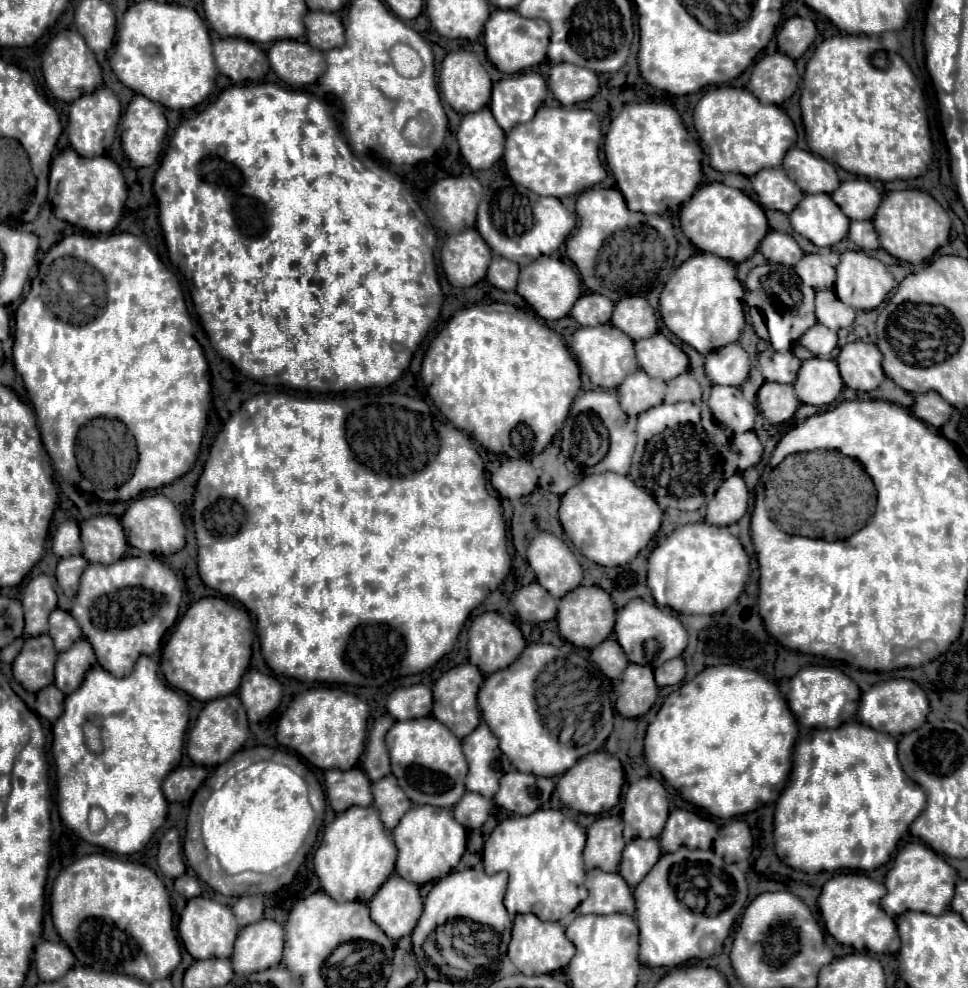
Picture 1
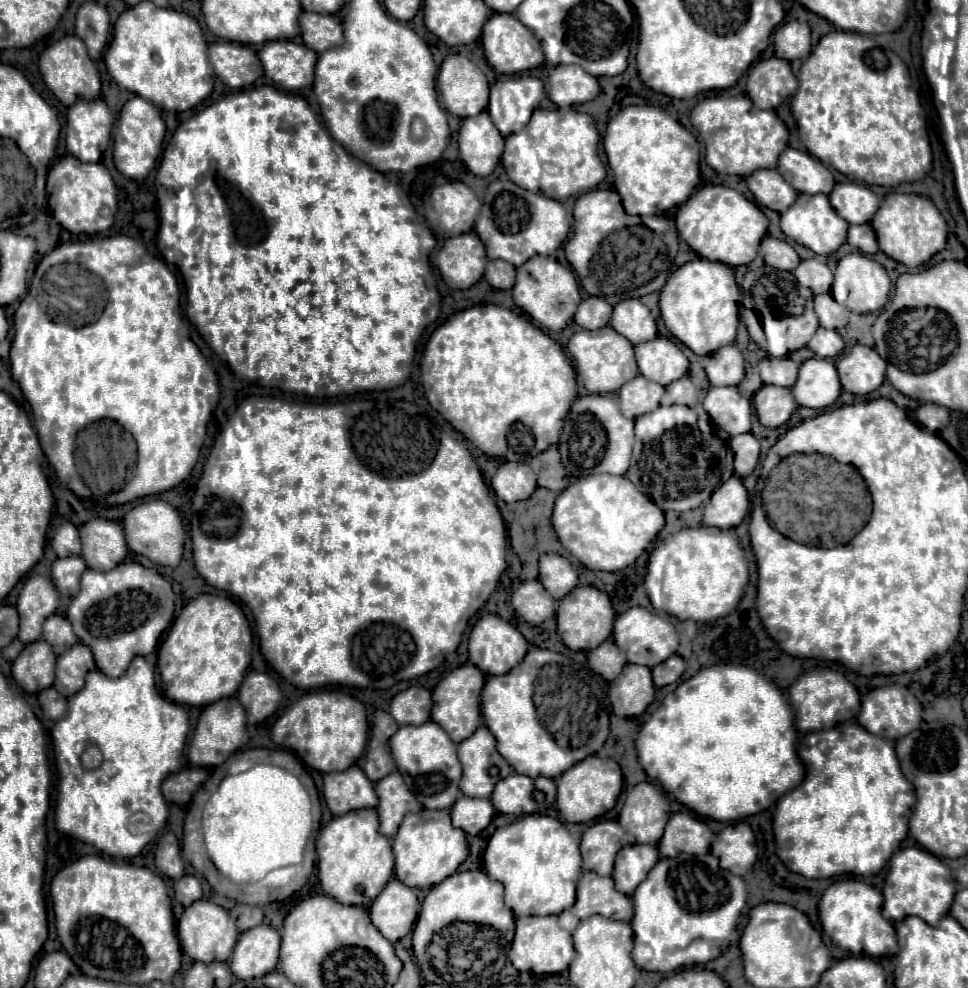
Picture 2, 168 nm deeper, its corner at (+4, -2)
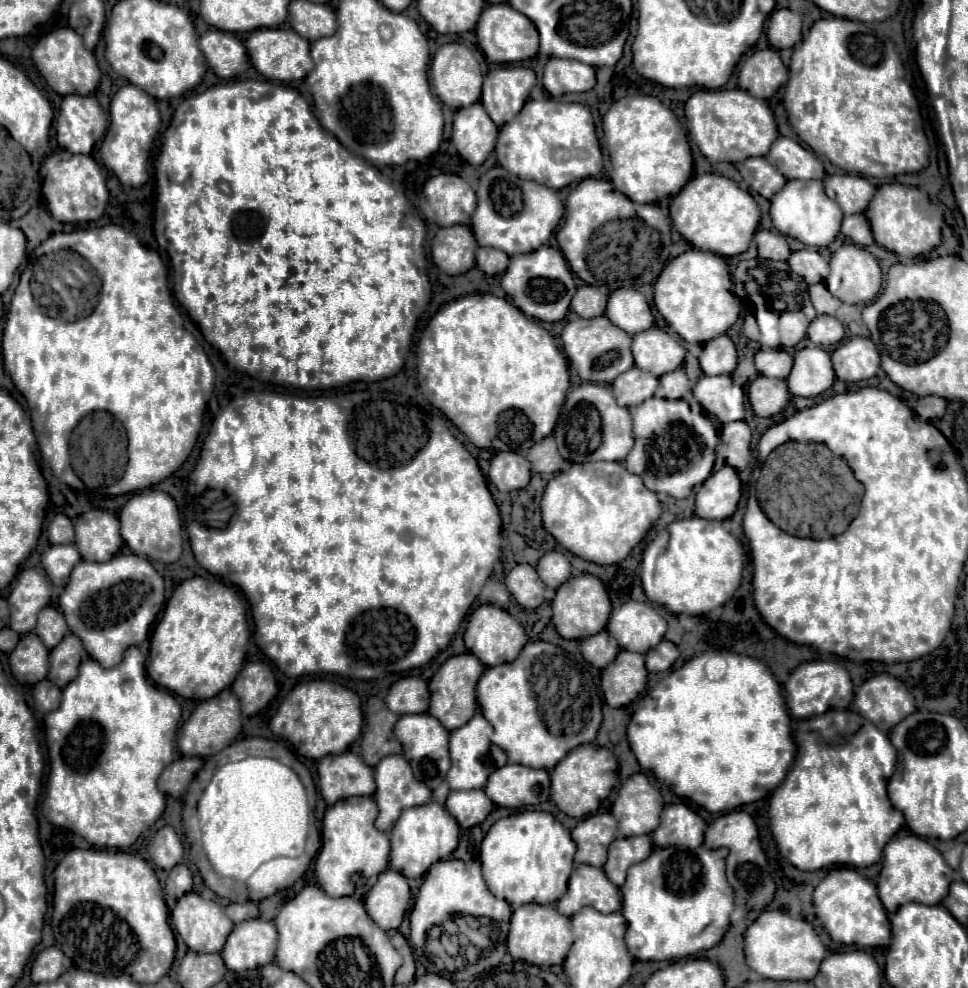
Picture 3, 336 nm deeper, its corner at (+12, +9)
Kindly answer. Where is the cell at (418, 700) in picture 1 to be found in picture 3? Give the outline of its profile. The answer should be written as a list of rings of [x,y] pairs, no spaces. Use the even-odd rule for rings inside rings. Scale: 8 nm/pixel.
[[[402,677],[402,679],[398,679],[386,695],[386,705],[396,715],[424,713],[430,705],[428,683],[420,677]]]

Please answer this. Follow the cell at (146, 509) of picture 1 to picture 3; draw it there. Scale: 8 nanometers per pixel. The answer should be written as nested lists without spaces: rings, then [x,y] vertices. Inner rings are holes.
[[[144,491],[130,497],[120,511],[120,533],[136,555],[146,555],[162,563],[174,563],[182,555],[182,525],[178,507],[174,499],[164,491]]]

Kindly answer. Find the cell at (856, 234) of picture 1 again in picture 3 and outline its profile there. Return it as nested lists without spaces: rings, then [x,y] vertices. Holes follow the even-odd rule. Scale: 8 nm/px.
[[[862,213],[844,217],[844,221],[842,221],[842,235],[850,237],[852,243],[854,245],[860,245],[860,247],[866,247],[866,245],[872,245],[874,243],[874,237],[872,237],[870,225],[868,225],[868,219]]]

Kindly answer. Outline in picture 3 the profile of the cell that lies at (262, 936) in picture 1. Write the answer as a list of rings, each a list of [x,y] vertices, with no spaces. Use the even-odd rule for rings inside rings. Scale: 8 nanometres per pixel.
[[[252,919],[234,925],[222,949],[222,957],[230,971],[244,971],[272,963],[274,951],[276,951],[274,923],[264,919]]]

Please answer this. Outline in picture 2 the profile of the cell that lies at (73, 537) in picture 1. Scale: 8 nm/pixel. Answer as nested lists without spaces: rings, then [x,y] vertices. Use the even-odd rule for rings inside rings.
[[[72,522],[58,526],[58,530],[52,538],[52,548],[60,558],[80,554],[80,538],[78,538],[78,530]]]

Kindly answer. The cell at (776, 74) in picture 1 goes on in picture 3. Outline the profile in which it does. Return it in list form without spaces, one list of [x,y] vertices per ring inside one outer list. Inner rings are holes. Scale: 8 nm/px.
[[[772,47],[746,57],[738,75],[738,85],[756,99],[770,99],[786,81],[788,71]]]

